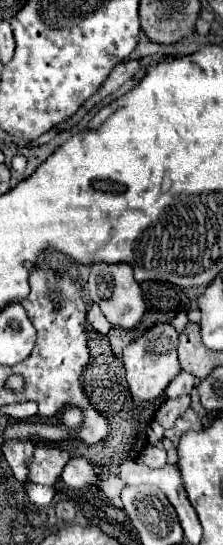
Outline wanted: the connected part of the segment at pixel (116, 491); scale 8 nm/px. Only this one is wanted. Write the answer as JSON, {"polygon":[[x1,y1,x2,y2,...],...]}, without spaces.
{"polygon":[[110,476,108,480,104,480,104,482,100,484,100,488,106,492,106,496,108,496,108,498,120,496,120,492,122,492,122,486,124,486,124,482,122,482,118,476]]}

